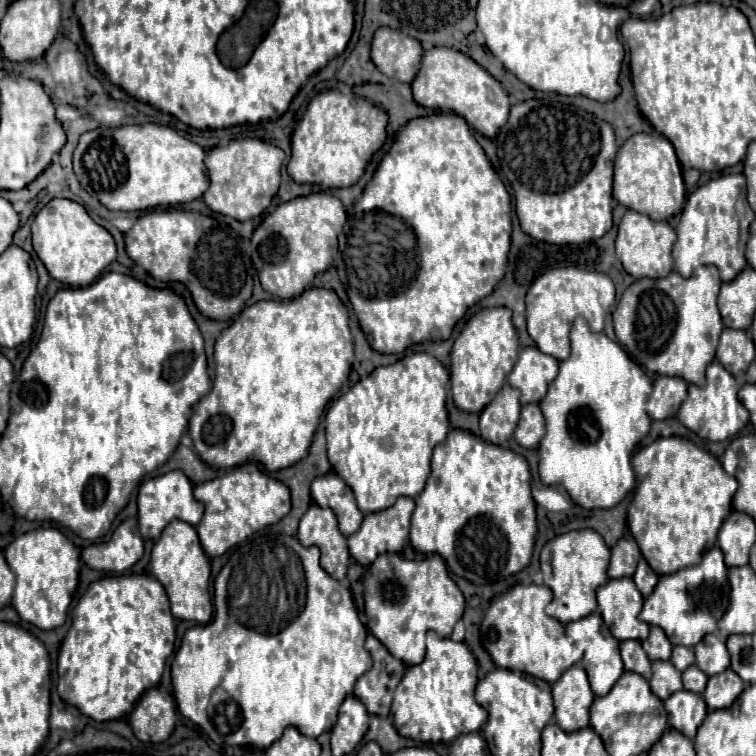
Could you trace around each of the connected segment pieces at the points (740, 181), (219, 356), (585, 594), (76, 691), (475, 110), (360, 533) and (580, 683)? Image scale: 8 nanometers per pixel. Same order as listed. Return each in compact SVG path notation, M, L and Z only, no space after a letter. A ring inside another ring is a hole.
M723 174L699 186L685 204L681 222L677 224L677 242L673 246L675 270L687 278L697 266L713 264L719 268L721 280L731 282L745 266L745 244L749 240L749 224L755 220L755 212L747 204L745 176Z
M311 288L293 300L261 300L247 306L215 342L213 388L197 402L189 420L195 450L215 468L235 468L261 460L261 464L273 472L295 464L307 456L327 402L348 380L351 360L355 360L355 356L349 314L333 290Z
M591 528L559 534L549 540L541 550L541 572L545 586L553 590L553 600L547 606L547 614L557 618L561 624L567 624L595 612L595 592L601 584L607 582L607 564L609 546L601 538L601 534Z
M147 574L107 576L89 584L85 596L73 608L71 618L73 624L61 642L57 660L59 696L97 722L107 722L131 714L137 698L147 688L159 684L165 660L173 654L175 648L175 618L171 614L165 588L159 584L159 580Z
M431 48L423 54L419 74L411 82L413 98L425 108L439 108L443 112L455 112L467 120L477 132L493 138L497 130L507 122L511 102L501 84L467 54L453 48Z
M401 496L393 506L389 506L387 510L381 510L381 512L373 512L373 514L367 514L361 528L351 534L347 538L347 544L349 544L349 554L363 566L371 564L377 554L381 552L401 552L405 542L409 540L409 520L411 520L411 512L415 510L415 500L413 498L407 498L407 496Z
M579 664L563 672L553 684L555 720L565 732L581 730L589 726L589 706L595 694L591 692L587 674Z

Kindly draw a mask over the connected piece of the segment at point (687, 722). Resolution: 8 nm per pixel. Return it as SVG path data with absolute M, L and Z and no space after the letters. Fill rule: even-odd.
M679 690L665 700L665 710L669 716L669 726L693 740L707 714L707 704L701 694L695 696L695 692Z

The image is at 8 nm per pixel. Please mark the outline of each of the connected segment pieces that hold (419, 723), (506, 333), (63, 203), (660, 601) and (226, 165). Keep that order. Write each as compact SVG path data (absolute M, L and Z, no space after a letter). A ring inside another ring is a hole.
M427 632L427 654L421 664L407 666L391 706L397 732L415 742L449 744L463 732L477 732L487 720L487 710L475 700L477 660L465 642L439 638Z
M485 308L467 320L451 350L451 394L465 412L481 412L503 386L519 358L519 338L509 308Z
M53 198L47 202L37 212L31 232L33 248L43 260L49 276L67 286L89 286L117 256L113 236L101 224L97 224L79 202L69 198Z
M719 546L707 550L699 564L659 576L655 592L645 598L641 620L663 628L671 644L695 646L703 636L717 632L717 622L729 608L729 568Z
M237 138L231 140L227 146L215 146L207 150L205 166L209 170L211 186L203 194L205 204L211 210L241 222L263 214L277 194L283 158L285 152L279 146L259 138Z

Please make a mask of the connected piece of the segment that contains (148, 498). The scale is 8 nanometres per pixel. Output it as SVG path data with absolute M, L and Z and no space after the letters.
M173 470L173 472L167 472L163 476L145 480L139 488L139 494L137 494L137 506L139 506L141 536L151 538L151 540L157 540L161 536L163 528L173 520L183 520L183 522L197 526L197 522L203 516L203 504L199 504L195 500L193 484L189 482L189 478L181 470Z

